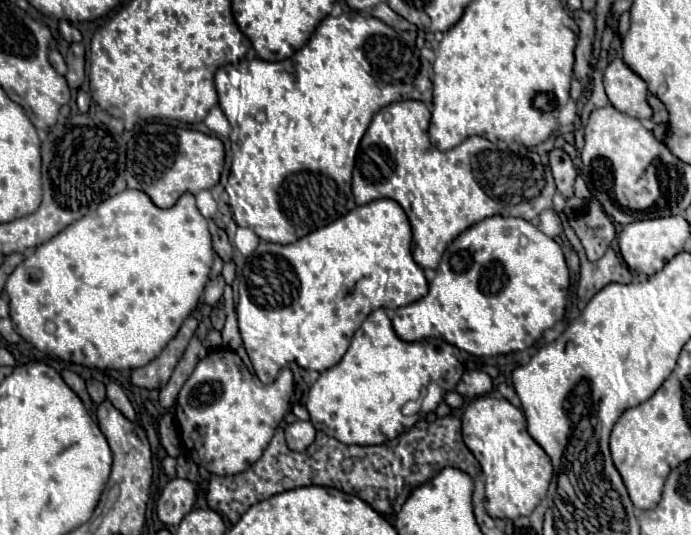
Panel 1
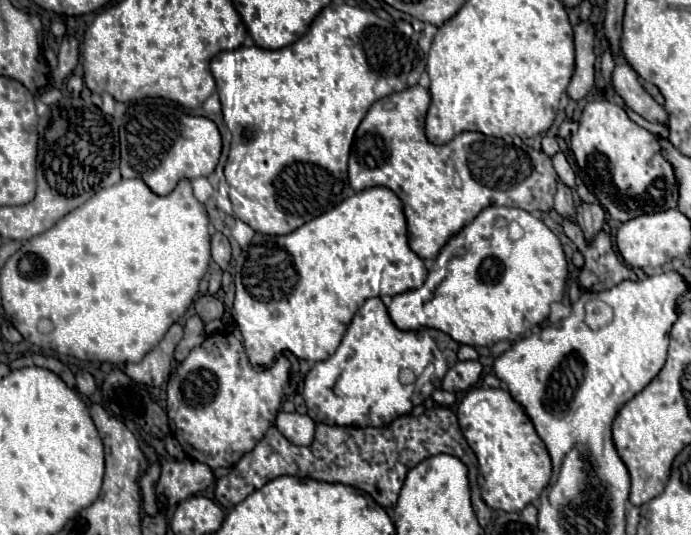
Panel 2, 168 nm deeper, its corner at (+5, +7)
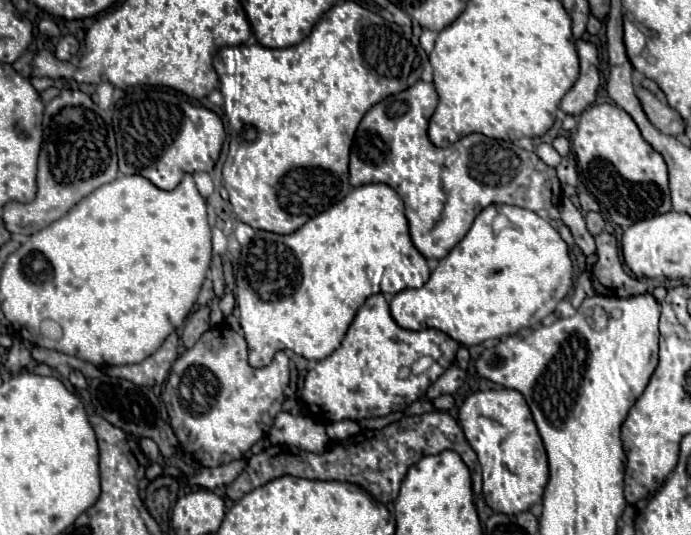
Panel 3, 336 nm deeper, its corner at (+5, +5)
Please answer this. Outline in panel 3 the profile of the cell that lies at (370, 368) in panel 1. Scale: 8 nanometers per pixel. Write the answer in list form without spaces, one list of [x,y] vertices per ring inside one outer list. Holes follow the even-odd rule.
[[[374,294],[358,310],[340,348],[332,356],[320,360],[306,374],[302,400],[308,406],[310,416],[322,424],[332,424],[340,420],[358,422],[362,418],[388,416],[390,412],[406,410],[412,402],[426,394],[430,378],[410,374],[406,380],[400,380],[398,370],[402,366],[412,366],[422,356],[432,356],[434,360],[440,360],[442,354],[448,350],[452,364],[458,342],[434,328],[418,332],[400,328],[390,316],[386,298],[382,294]]]

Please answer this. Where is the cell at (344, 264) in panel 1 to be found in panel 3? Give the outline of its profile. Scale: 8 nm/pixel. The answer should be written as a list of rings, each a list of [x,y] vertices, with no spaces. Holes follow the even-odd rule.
[[[364,184],[354,188],[346,198],[342,198],[342,202],[318,214],[294,234],[280,236],[258,230],[252,242],[244,248],[236,270],[236,302],[240,308],[240,326],[248,342],[250,366],[268,366],[274,354],[285,348],[304,356],[306,360],[328,358],[340,346],[354,314],[368,296],[377,293],[398,294],[406,288],[422,288],[428,276],[428,264],[408,234],[404,202],[386,184]]]

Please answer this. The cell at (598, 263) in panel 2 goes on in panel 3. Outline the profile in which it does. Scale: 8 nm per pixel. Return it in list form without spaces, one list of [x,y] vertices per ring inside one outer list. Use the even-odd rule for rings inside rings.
[[[602,232],[602,234],[594,236],[594,240],[596,240],[598,260],[592,268],[592,286],[594,286],[596,294],[614,296],[614,298],[644,294],[646,284],[628,276],[622,268],[616,238],[608,232]]]

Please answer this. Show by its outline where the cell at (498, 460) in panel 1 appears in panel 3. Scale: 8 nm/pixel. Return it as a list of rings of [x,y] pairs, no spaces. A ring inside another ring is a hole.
[[[508,388],[476,392],[464,400],[458,412],[458,422],[464,430],[468,444],[478,454],[478,462],[482,466],[482,478],[484,478],[484,500],[494,512],[512,516],[528,510],[532,504],[542,502],[542,492],[548,484],[548,458],[538,428],[534,424],[534,418],[530,414],[530,408],[520,392]]]

